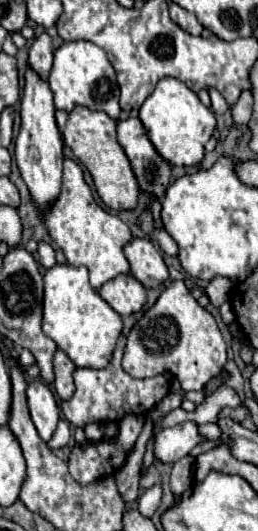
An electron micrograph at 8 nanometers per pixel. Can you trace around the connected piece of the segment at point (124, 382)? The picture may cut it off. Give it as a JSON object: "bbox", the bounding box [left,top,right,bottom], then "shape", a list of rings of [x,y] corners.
{"bbox":[61,335,169,427],"shape":[[[125,335],[119,337],[111,363],[105,369],[75,369],[75,395],[69,401],[63,401],[61,411],[65,419],[75,427],[85,427],[89,423],[107,423],[107,421],[121,421],[127,413],[145,415],[151,411],[167,393],[169,381],[165,377],[151,377],[151,379],[135,379],[123,371],[121,359],[125,353]]]}

